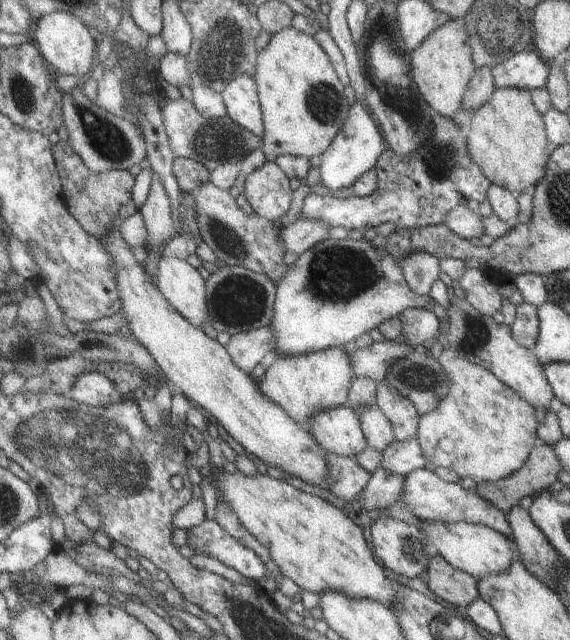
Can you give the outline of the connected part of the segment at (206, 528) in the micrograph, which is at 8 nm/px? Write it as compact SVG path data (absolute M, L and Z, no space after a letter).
M203 519L187 529L186 545L194 554L205 554L235 569L246 579L263 577L264 562L252 551L231 538L214 520Z

